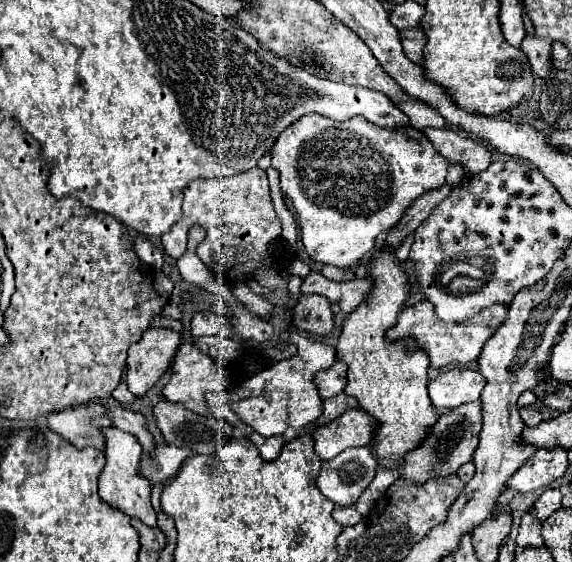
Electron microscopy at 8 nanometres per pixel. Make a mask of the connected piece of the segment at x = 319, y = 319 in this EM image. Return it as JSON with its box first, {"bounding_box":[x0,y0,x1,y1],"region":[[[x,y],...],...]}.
{"bounding_box":[294,294,334,334],"region":[[[302,294],[294,306],[294,326],[316,334],[328,334],[334,328],[330,300],[318,294]]]}

